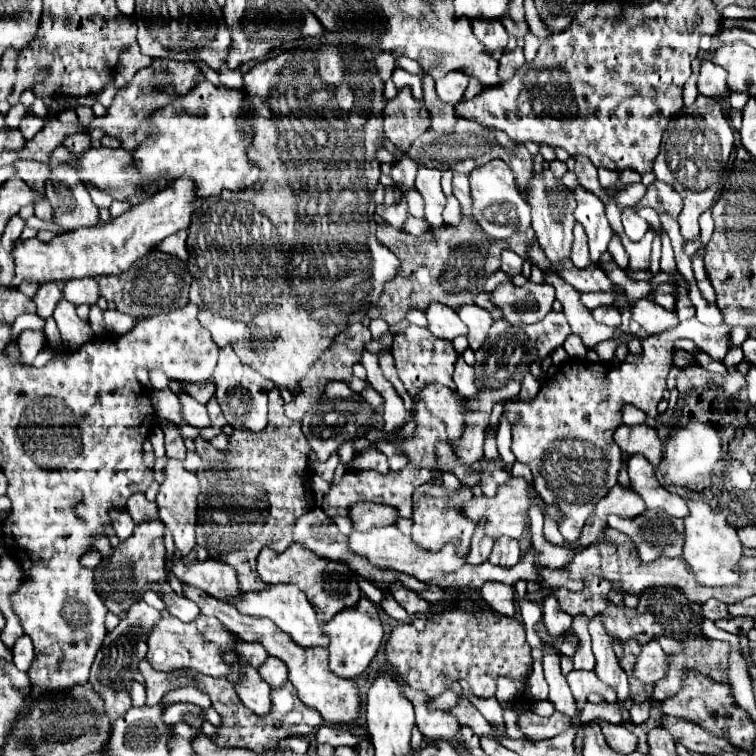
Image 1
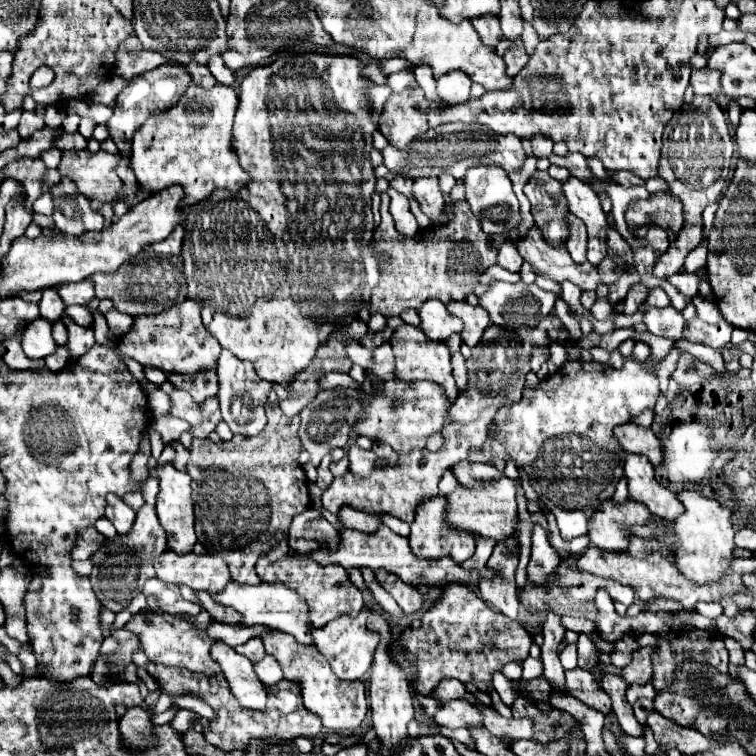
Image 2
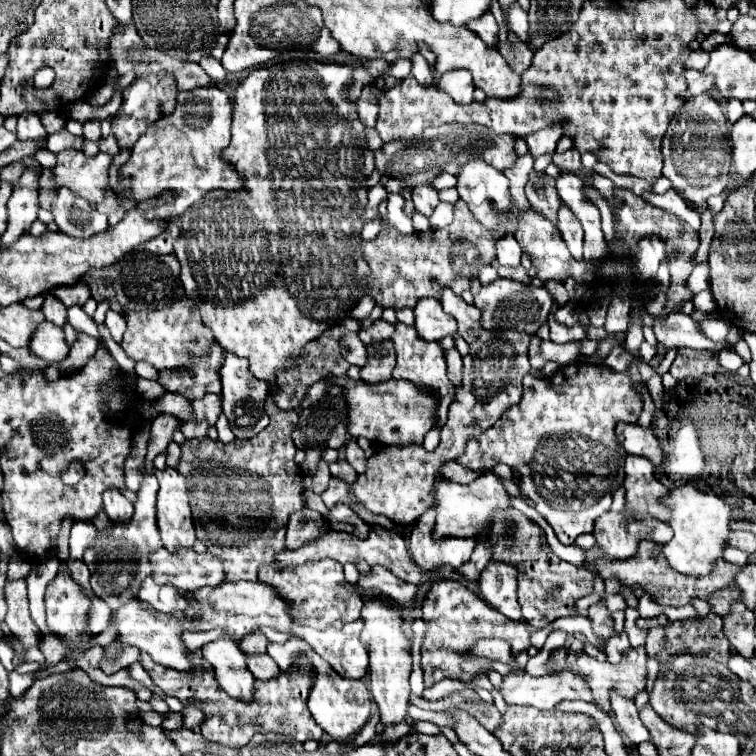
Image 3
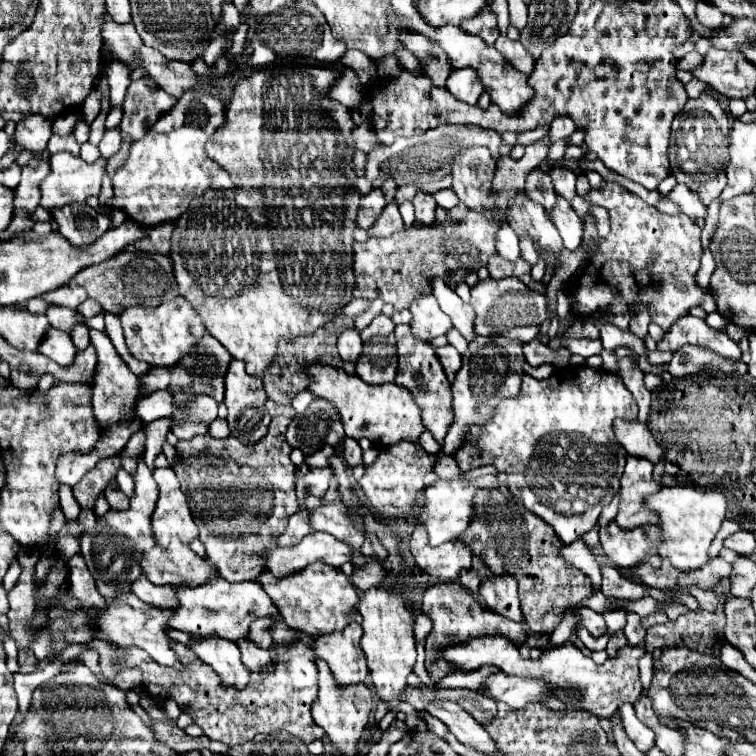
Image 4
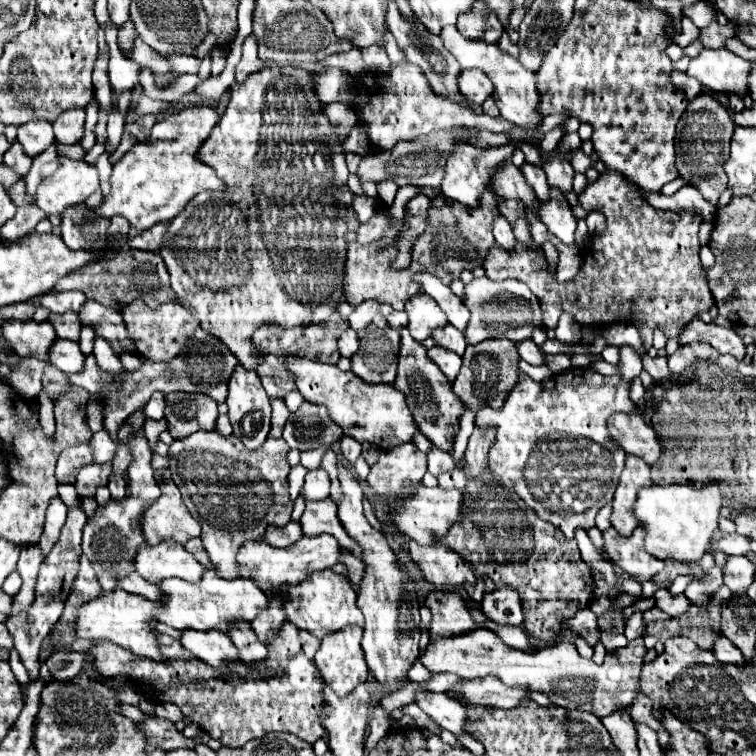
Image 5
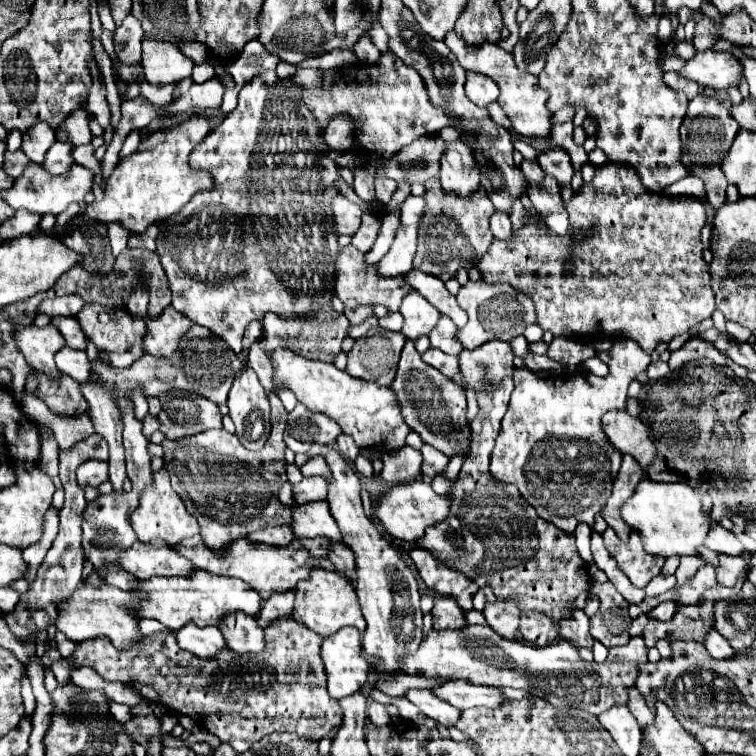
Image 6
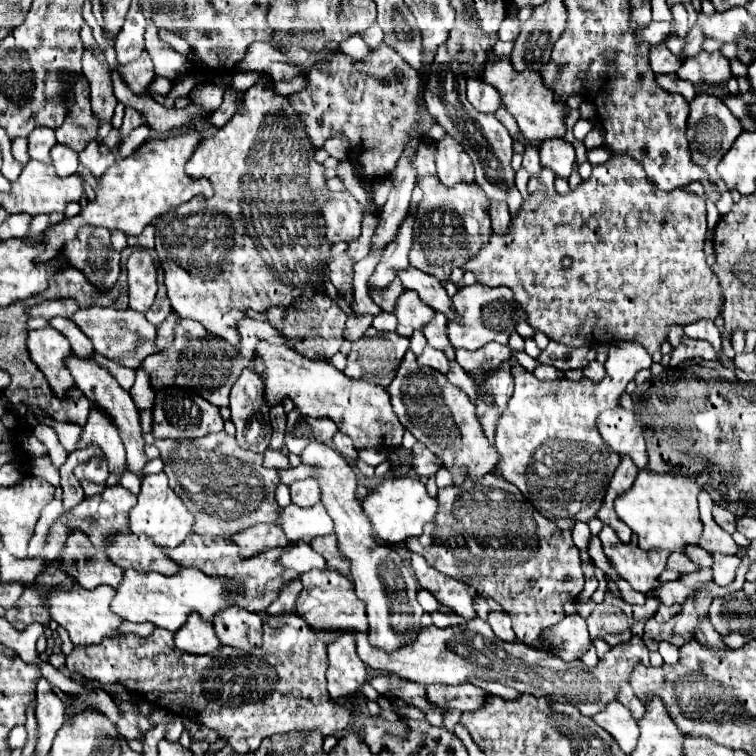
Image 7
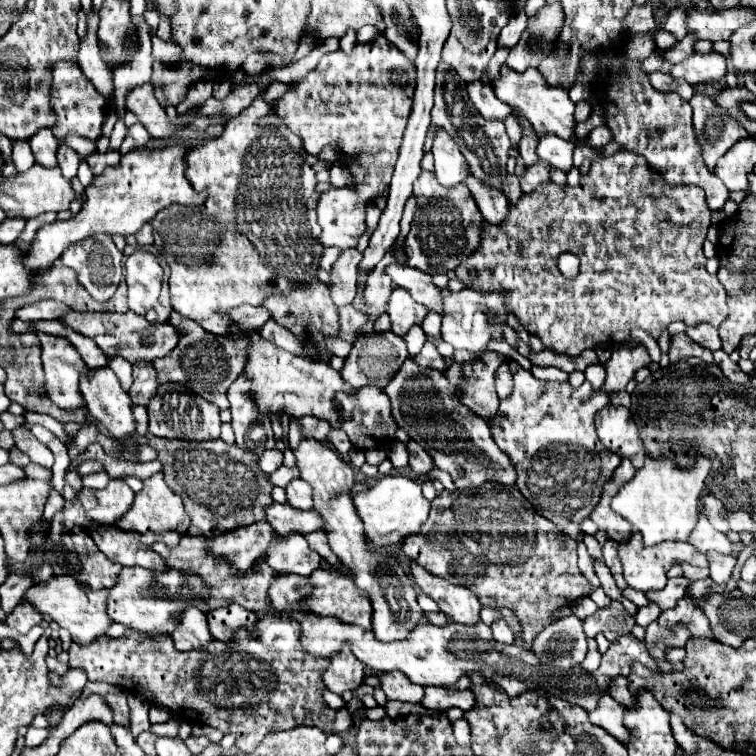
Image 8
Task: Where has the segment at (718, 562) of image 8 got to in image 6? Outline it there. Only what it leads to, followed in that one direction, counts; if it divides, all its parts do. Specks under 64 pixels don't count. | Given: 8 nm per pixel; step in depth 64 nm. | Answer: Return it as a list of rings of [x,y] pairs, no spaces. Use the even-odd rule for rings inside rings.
[[[720,556],[720,566],[716,568],[718,582],[722,586],[736,586],[740,576],[748,572],[748,560],[742,556]]]

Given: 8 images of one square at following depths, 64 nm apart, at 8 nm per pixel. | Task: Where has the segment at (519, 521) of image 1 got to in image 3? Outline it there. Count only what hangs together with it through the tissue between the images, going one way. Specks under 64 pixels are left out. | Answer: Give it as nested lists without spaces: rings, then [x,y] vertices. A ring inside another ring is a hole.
[[[486,472],[472,484],[456,484],[456,482],[436,482],[434,486],[438,514],[436,514],[436,536],[460,536],[460,538],[478,538],[492,534],[492,514],[498,510],[508,510],[512,506],[512,494],[506,490],[504,480]]]

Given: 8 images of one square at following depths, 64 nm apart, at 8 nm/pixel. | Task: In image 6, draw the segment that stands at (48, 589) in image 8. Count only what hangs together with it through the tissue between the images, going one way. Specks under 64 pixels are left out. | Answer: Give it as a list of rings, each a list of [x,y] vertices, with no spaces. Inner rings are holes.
[[[80,584],[80,588],[76,588],[76,592],[68,600],[60,602],[60,620],[56,620],[56,628],[76,642],[84,642],[90,638],[108,638],[112,644],[116,644],[118,650],[136,648],[140,642],[140,628],[138,628],[140,618],[128,612],[126,606],[136,602],[138,602],[136,594],[124,592],[116,586],[102,584],[100,588],[94,588]]]

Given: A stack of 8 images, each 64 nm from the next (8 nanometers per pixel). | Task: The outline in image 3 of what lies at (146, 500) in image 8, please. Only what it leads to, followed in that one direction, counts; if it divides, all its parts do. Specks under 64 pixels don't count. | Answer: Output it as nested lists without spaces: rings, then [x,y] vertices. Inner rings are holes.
[[[174,468],[154,470],[154,476],[160,482],[156,518],[164,548],[168,548],[170,552],[192,548],[196,542],[196,530],[188,500],[188,478]]]

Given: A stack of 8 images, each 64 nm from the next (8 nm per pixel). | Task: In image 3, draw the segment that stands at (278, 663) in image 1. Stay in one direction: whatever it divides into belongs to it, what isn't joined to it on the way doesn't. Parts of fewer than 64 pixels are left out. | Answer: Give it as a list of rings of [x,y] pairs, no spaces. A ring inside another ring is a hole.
[[[268,654],[248,658],[248,668],[258,680],[274,680],[276,676],[280,676],[278,664]]]

